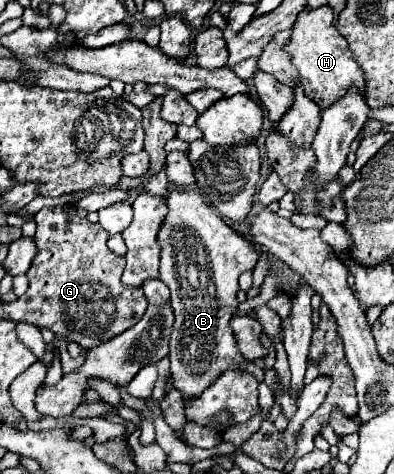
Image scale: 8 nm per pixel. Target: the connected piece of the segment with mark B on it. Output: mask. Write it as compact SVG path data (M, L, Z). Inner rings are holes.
M171 192L169 200L169 214L165 224L159 232L161 244L161 280L171 290L171 306L175 312L173 334L169 340L169 360L171 360L171 374L173 386L183 394L183 400L199 398L211 384L219 380L219 376L227 370L245 370L245 358L241 356L237 342L233 338L233 330L229 320L235 318L237 312L237 292L239 292L239 274L253 270L259 252L251 242L239 236L233 228L229 228L213 208L209 208L199 192Z

